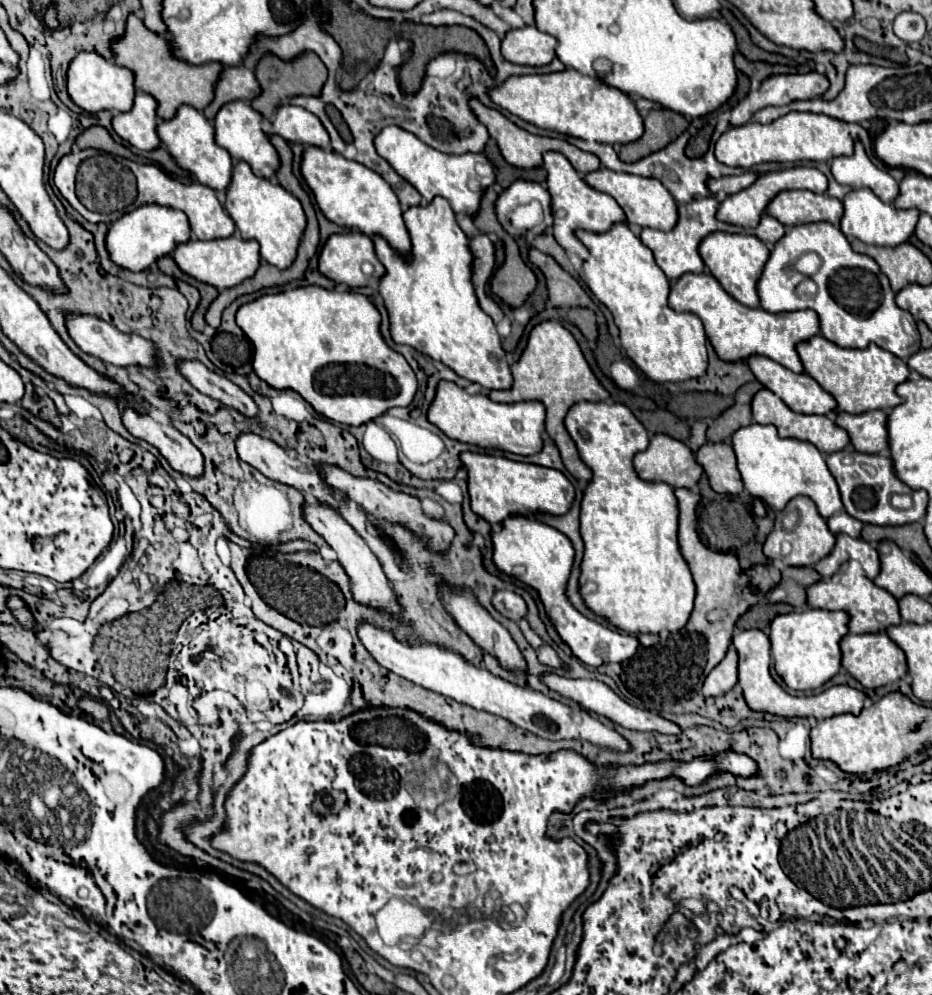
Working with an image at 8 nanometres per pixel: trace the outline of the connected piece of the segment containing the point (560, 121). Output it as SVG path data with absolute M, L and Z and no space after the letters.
M566 68L554 74L530 74L530 76L510 76L498 88L488 92L490 100L512 112L514 116L558 134L594 140L604 144L628 144L642 136L644 126L636 110L632 96L604 84L600 78L586 76L578 70Z

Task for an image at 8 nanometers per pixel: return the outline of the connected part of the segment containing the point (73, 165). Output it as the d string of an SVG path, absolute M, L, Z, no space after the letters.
M72 150L68 156L60 160L54 172L54 184L60 190L60 194L70 202L72 208L78 210L78 196L74 192L74 176L80 164L80 150Z

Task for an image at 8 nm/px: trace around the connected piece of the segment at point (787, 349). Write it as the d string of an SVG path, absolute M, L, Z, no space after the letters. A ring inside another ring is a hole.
M710 272L684 274L680 280L672 282L670 306L676 312L692 312L700 316L716 354L720 360L728 362L744 362L750 356L766 356L796 374L804 374L796 344L808 342L820 334L820 320L816 312L800 310L790 314L770 314L764 308L748 308L734 300Z

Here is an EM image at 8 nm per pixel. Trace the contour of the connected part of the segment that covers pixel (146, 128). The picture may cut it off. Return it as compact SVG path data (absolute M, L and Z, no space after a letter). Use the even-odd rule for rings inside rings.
M138 90L134 98L134 108L130 112L120 112L114 116L112 120L114 132L122 140L136 146L138 150L160 148L162 142L156 132L158 128L156 110L158 110L158 102L150 94Z

